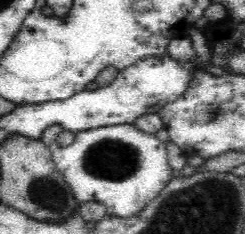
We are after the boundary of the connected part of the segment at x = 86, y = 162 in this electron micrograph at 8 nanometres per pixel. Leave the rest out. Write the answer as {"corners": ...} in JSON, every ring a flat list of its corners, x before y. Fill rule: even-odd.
{"corners":[[114,124,75,132,75,140,63,147,57,142,62,130,59,125,50,126,40,140,51,151,56,169,67,181,75,203,79,205,97,202,105,205,109,216,135,216,172,179,166,144,151,133,141,132,135,125]]}

